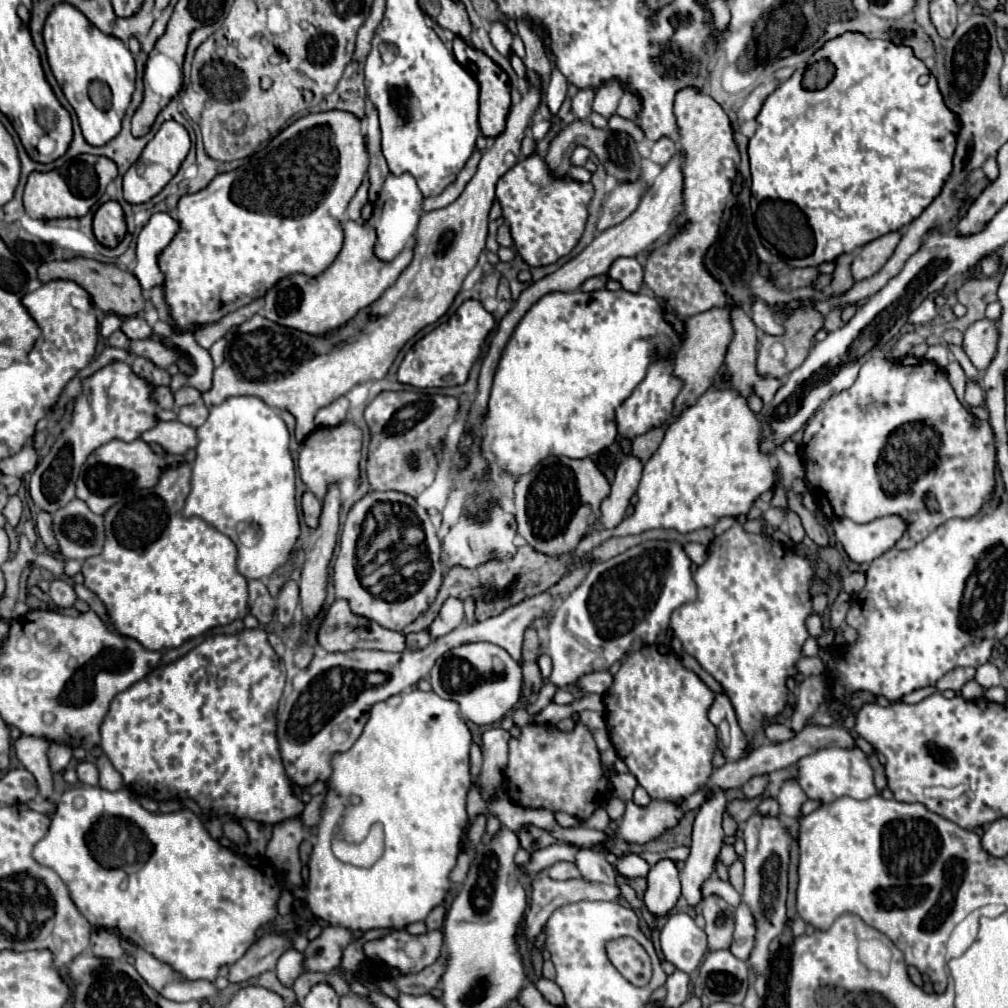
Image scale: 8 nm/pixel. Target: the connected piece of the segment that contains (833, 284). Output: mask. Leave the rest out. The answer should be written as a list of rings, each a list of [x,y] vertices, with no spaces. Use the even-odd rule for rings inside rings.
[[[842,255],[836,259],[836,267],[832,271],[832,281],[830,281],[830,291],[842,293],[854,283],[850,275],[850,263],[852,263],[852,255]]]

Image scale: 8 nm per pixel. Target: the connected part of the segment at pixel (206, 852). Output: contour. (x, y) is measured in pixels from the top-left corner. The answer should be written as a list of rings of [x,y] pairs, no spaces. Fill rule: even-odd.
[[[72,787],[68,789],[60,803],[56,813],[52,815],[52,823],[50,829],[46,833],[46,837],[42,841],[36,843],[34,847],[34,859],[40,865],[52,867],[62,881],[66,883],[72,901],[76,903],[76,907],[80,909],[80,913],[88,919],[90,925],[94,927],[104,927],[104,929],[114,929],[118,931],[124,939],[134,941],[138,947],[144,947],[150,955],[154,955],[158,961],[172,965],[174,971],[180,975],[182,981],[198,981],[198,979],[206,979],[210,983],[216,981],[218,971],[222,965],[234,965],[234,961],[238,961],[238,957],[242,957],[246,953],[246,949],[254,943],[256,939],[256,931],[260,925],[268,923],[274,919],[276,915],[276,901],[280,895],[280,877],[272,867],[254,867],[248,859],[232,853],[230,849],[222,847],[216,839],[212,839],[202,823],[202,819],[198,815],[194,815],[188,809],[180,809],[168,815],[154,815],[150,811],[146,811],[138,801],[130,799],[130,791],[128,789],[120,789],[120,791],[106,791],[102,787]],[[82,799],[82,807],[76,807],[74,801]]]

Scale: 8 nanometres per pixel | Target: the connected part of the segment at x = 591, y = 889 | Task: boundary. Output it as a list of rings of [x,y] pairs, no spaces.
[[[544,871],[538,875],[530,877],[532,881],[532,903],[530,903],[530,911],[526,913],[526,921],[524,921],[524,931],[522,937],[524,939],[534,939],[540,929],[544,929],[548,917],[562,905],[568,903],[576,903],[582,899],[604,899],[604,901],[618,901],[622,897],[620,887],[618,885],[606,885],[606,883],[588,883],[586,879],[570,879],[570,881],[554,881],[550,879]]]

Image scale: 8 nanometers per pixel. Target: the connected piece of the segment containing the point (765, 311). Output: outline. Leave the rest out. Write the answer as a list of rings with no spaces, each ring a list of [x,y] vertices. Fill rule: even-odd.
[[[760,299],[752,305],[750,317],[752,317],[754,325],[756,325],[758,329],[762,329],[764,333],[768,333],[768,335],[780,337],[782,333],[786,333],[786,329],[782,329],[782,323],[774,317],[774,313],[768,309],[768,305],[766,305],[764,301],[760,301]]]

